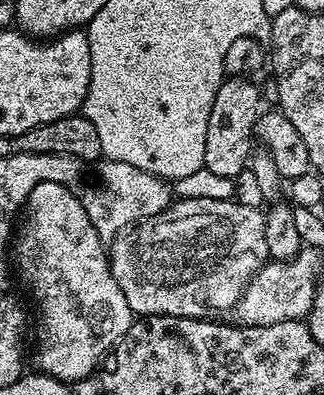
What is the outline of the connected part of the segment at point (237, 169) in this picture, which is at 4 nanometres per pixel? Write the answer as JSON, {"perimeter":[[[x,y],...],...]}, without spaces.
{"perimeter":[[[226,77],[214,96],[213,106],[209,112],[209,123],[206,126],[205,162],[203,163],[203,167],[208,174],[215,177],[236,179],[237,175],[242,171],[246,171],[248,162],[250,161],[253,152],[251,140],[253,144],[255,124],[263,108],[263,105],[261,105],[261,94],[251,81],[253,80],[248,77]]]}

